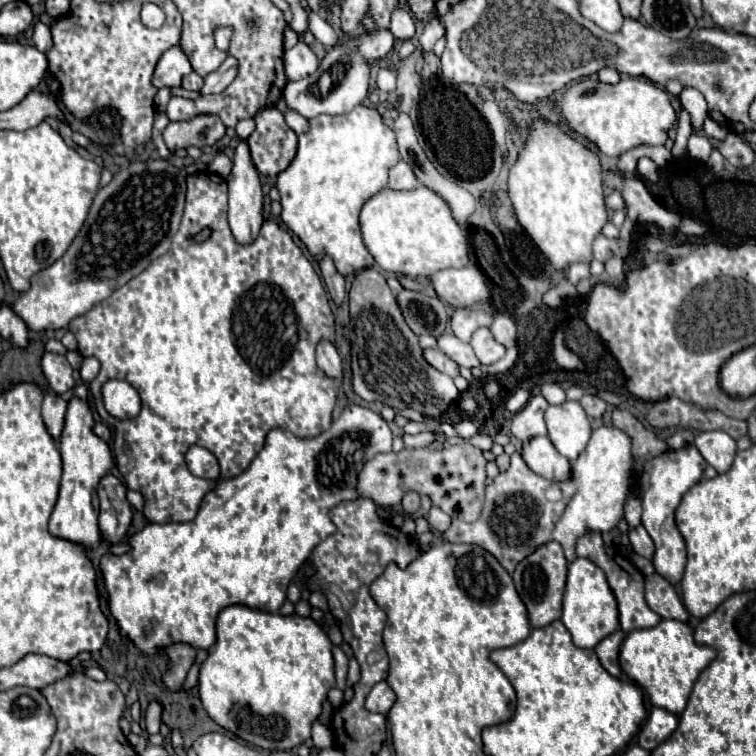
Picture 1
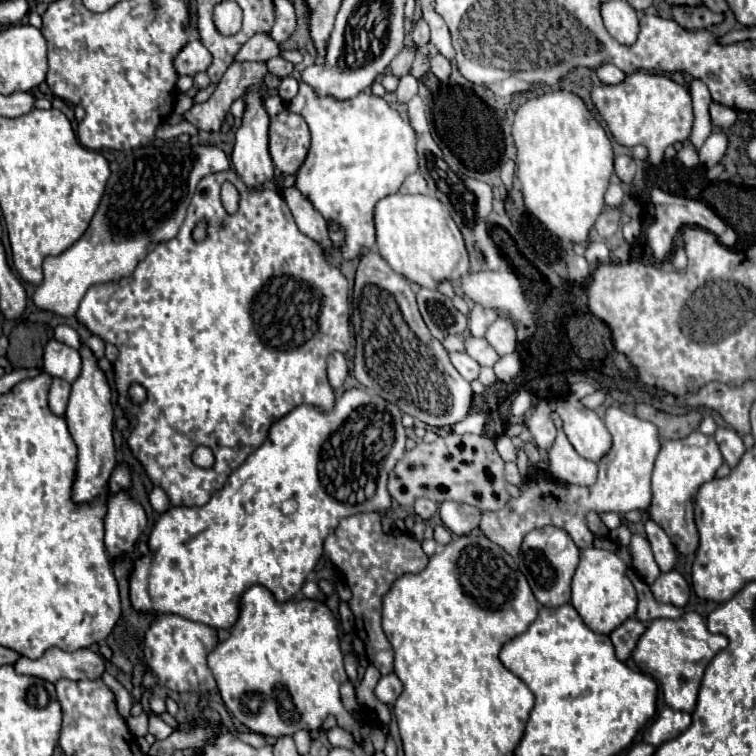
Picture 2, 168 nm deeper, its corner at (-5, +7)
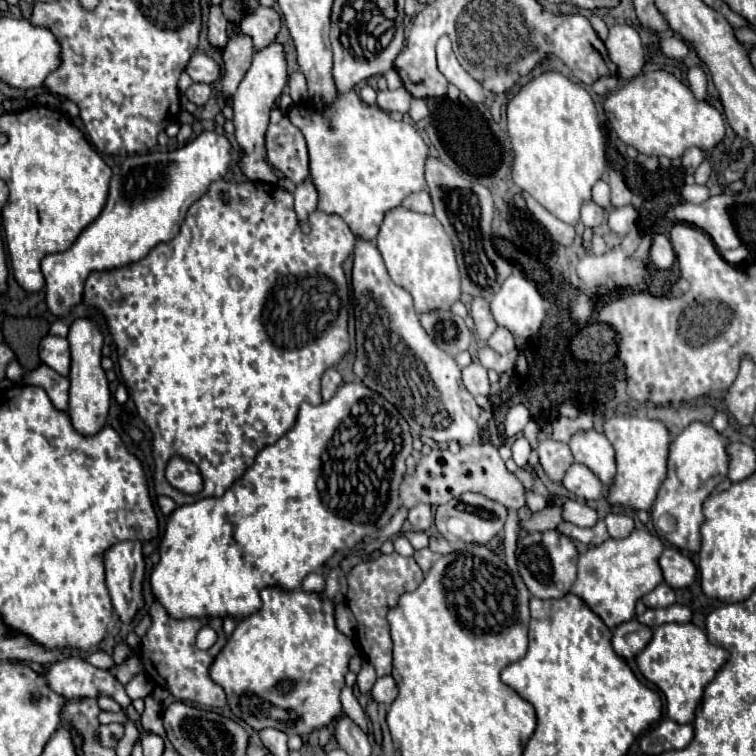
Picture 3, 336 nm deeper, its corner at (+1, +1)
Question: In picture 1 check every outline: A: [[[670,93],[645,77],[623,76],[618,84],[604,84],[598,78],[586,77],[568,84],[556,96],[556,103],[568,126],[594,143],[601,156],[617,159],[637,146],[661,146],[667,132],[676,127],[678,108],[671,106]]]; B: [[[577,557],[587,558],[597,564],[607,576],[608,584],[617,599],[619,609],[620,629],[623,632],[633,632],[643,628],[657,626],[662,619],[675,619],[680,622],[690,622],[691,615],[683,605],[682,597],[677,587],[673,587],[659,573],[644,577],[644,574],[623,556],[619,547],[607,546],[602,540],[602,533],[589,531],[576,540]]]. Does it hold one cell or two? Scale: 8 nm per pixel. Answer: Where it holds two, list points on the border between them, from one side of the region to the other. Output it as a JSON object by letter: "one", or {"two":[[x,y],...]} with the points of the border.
{"A":"one","B":{"two":[[645,578],[643,580],[643,589],[646,603],[662,618]]}}

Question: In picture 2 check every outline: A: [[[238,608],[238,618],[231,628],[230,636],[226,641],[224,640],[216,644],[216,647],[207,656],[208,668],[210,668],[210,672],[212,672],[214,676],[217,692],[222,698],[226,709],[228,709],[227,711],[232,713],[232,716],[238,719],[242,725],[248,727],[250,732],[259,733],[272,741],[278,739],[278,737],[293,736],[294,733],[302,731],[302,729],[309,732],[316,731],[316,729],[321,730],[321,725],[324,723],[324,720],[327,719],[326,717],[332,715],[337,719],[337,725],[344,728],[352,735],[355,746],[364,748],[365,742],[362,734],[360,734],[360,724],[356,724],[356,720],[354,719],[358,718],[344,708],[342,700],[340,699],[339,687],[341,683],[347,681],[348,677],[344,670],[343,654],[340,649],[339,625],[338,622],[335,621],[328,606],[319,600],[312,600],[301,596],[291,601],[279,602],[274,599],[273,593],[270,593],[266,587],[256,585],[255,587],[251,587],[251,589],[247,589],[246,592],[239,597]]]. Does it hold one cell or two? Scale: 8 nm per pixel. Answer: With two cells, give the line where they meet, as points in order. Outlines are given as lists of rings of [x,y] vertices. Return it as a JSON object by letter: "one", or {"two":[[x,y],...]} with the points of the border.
{"A":"one"}

